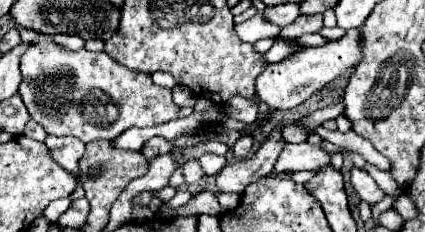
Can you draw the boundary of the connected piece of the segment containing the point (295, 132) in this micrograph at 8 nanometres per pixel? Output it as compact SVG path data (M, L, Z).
M338 101L338 103L336 103L336 105L332 105L332 107L318 109L318 111L310 113L310 115L302 117L300 121L286 125L286 127L284 127L284 131L282 131L282 135L284 135L284 139L286 139L286 141L292 141L292 143L306 141L306 137L308 137L308 133L310 133L312 129L320 127L320 125L322 125L324 121L328 121L328 119L336 119L336 117L342 113L342 109L344 109L342 101Z

